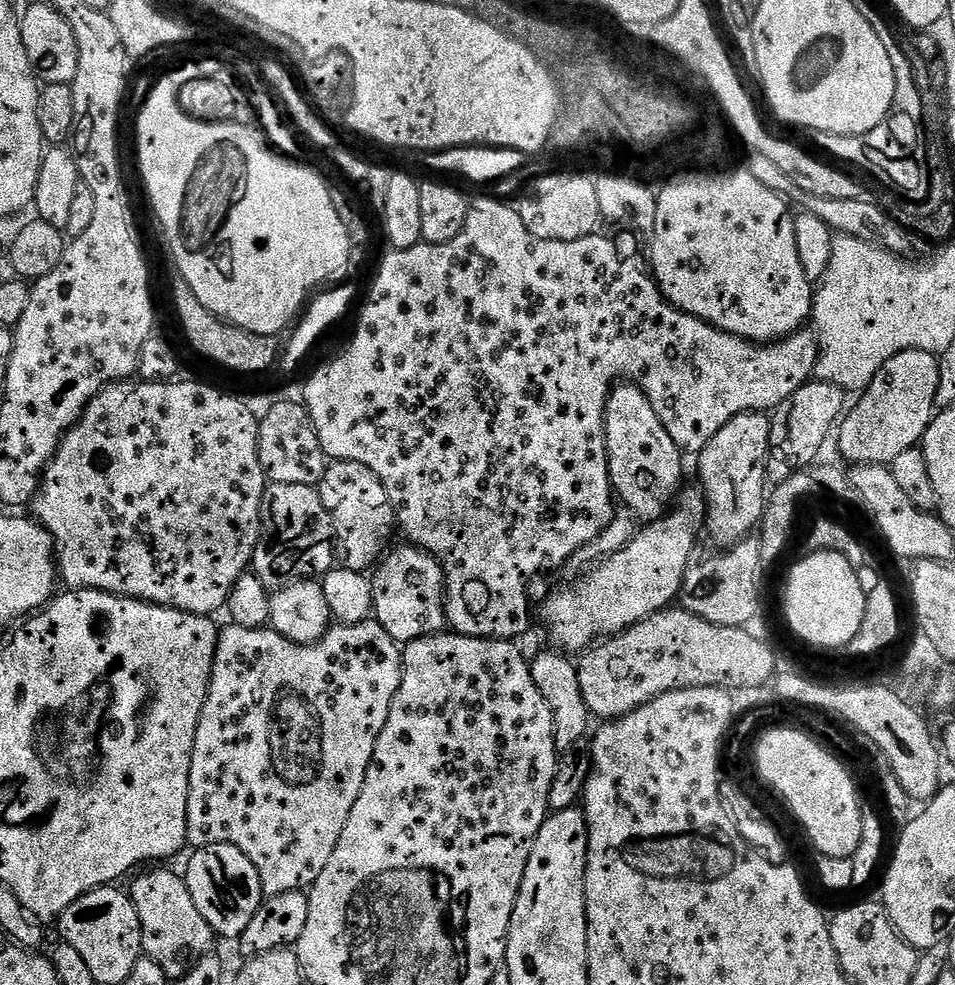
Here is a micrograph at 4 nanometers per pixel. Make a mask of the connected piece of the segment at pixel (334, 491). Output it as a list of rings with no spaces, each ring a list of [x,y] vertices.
[[[340,460],[325,467],[316,489],[335,528],[339,565],[355,572],[369,571],[381,559],[384,540],[394,524],[392,505],[388,503],[381,480],[361,463]]]

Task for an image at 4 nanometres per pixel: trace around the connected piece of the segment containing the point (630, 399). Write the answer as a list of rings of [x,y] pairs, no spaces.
[[[631,382],[617,383],[608,393],[604,423],[604,435],[608,437],[608,478],[612,481],[613,493],[618,497],[619,503],[621,500],[633,512],[631,515],[637,521],[661,520],[673,507],[682,488],[680,479],[684,476],[685,457],[680,447],[674,442],[674,438],[670,438],[670,434],[666,434],[666,426],[660,421],[658,414],[654,414],[654,406],[650,406],[644,391]]]

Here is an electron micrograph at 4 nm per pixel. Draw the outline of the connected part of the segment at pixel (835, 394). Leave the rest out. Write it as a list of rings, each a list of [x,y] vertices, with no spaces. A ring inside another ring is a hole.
[[[823,382],[803,384],[792,396],[791,401],[783,405],[782,413],[784,412],[785,418],[788,419],[788,428],[778,418],[772,420],[771,455],[774,457],[775,467],[777,464],[780,468],[788,468],[787,470],[807,469],[816,460],[815,456],[823,450],[828,435],[830,437],[833,435],[846,408],[844,399],[846,399],[844,389],[836,384]]]

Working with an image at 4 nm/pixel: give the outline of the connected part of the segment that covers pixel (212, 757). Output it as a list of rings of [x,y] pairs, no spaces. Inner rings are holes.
[[[372,618],[360,624],[337,623],[329,627],[328,632],[316,644],[295,644],[268,626],[243,628],[229,623],[227,627],[221,627],[216,638],[212,677],[194,738],[188,787],[188,844],[193,849],[205,848],[211,844],[238,846],[238,850],[242,850],[242,854],[254,862],[254,870],[258,870],[265,897],[308,890],[318,874],[326,870],[326,862],[330,862],[330,854],[334,854],[334,846],[338,846],[338,838],[342,838],[346,818],[350,818],[350,810],[354,810],[354,802],[358,802],[358,794],[362,794],[362,782],[366,782],[366,770],[374,758],[378,734],[382,734],[382,726],[386,726],[386,718],[390,718],[390,706],[394,702],[394,694],[398,694],[404,673],[402,648]]]

